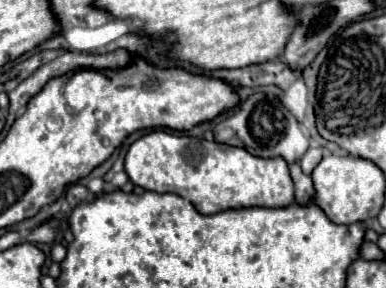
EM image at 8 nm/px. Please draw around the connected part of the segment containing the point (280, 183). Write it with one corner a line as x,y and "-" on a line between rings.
153,130
131,144
125,156
125,172
135,186
177,194
191,202
199,214
247,206
283,208
295,200
293,180
283,158
257,158
237,146
177,136
165,130

